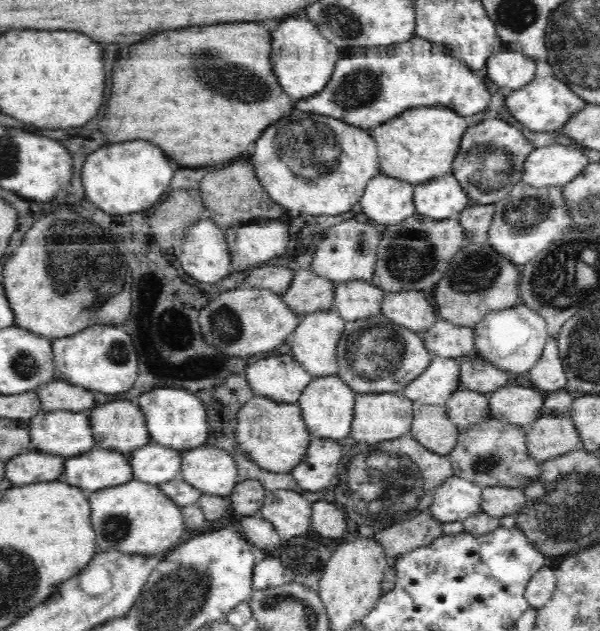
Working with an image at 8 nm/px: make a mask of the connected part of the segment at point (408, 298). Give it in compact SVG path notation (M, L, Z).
M422 290L386 292L382 314L397 325L417 333L429 330L437 320L435 309Z

